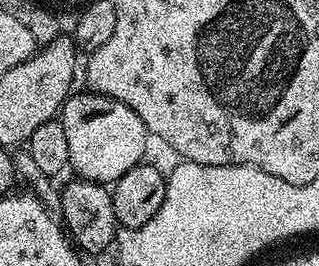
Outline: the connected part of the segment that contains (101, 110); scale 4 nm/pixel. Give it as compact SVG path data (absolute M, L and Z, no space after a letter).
M73 92L60 108L58 120L66 128L66 145L70 148L69 167L76 166L77 179L114 184L130 168L145 161L150 135L139 116L126 104L95 92Z

